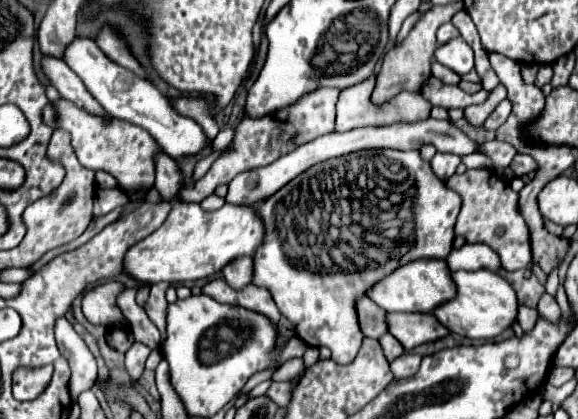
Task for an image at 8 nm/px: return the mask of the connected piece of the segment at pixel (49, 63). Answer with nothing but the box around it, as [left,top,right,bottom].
[42,56,108,116]

